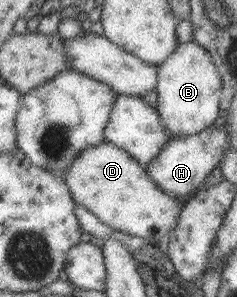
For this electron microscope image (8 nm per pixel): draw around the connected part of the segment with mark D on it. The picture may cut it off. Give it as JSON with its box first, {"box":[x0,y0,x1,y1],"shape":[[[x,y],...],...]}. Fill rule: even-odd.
{"box":[61,141,188,248],"shape":[[[107,141],[81,150],[61,176],[76,204],[84,206],[116,231],[150,240],[150,248],[163,236],[171,237],[170,232],[178,223],[182,206],[188,199],[169,196],[153,182],[145,165]]]}

